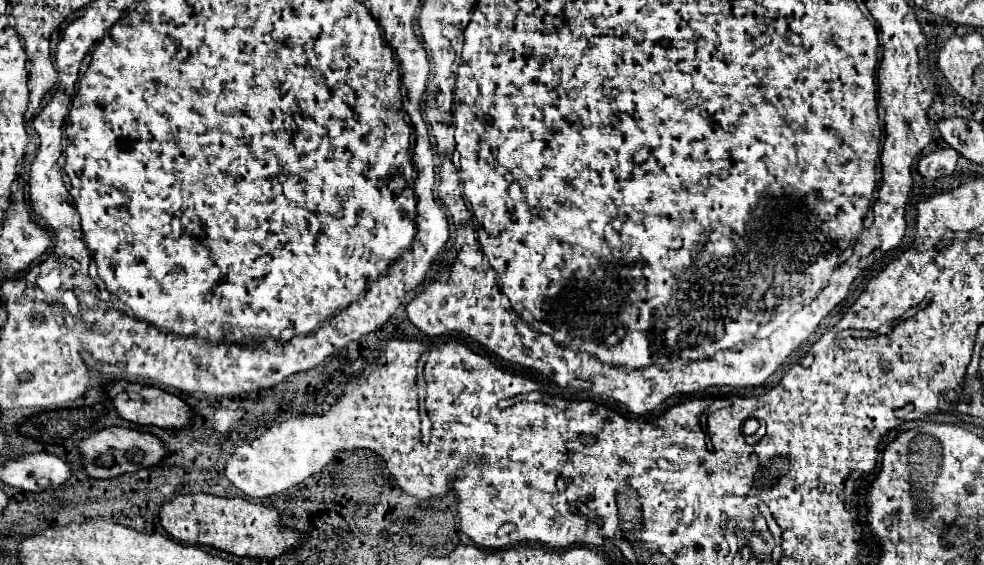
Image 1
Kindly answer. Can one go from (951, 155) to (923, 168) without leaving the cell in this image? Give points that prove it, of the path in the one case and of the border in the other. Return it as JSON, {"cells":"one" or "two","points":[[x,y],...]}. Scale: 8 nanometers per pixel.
{"cells":"one","points":[[925,161]]}

